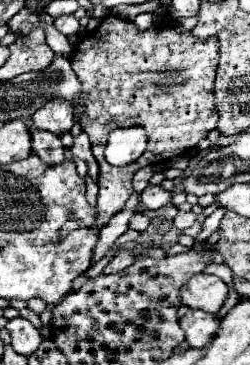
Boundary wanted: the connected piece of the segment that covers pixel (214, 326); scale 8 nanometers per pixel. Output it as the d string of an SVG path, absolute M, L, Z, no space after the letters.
M188 310L180 318L180 326L186 332L186 342L192 348L202 348L218 330L218 318L204 310Z

